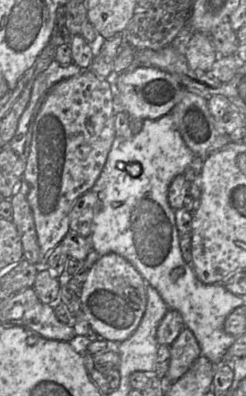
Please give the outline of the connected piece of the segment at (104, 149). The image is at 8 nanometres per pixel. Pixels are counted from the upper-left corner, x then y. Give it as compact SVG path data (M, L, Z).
M88 69L59 81L38 101L26 134L23 180L29 186L27 200L33 213L42 257L46 258L70 231L69 214L74 203L82 194L92 189L99 178L116 137L114 117L117 110L110 83L98 78Z

